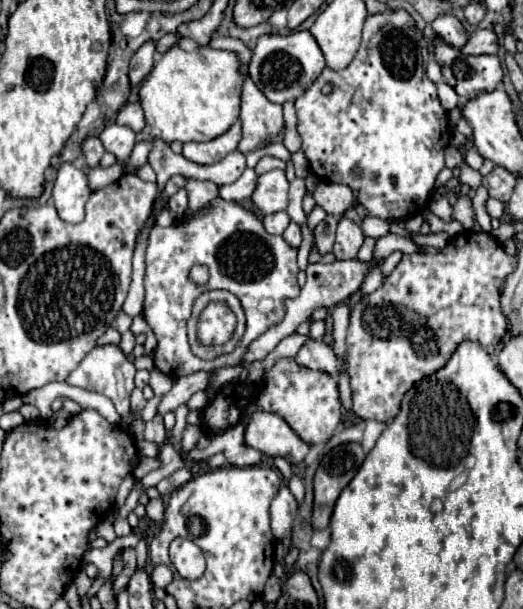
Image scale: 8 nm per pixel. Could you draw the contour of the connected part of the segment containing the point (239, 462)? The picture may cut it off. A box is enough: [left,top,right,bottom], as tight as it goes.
[190,424,262,466]

